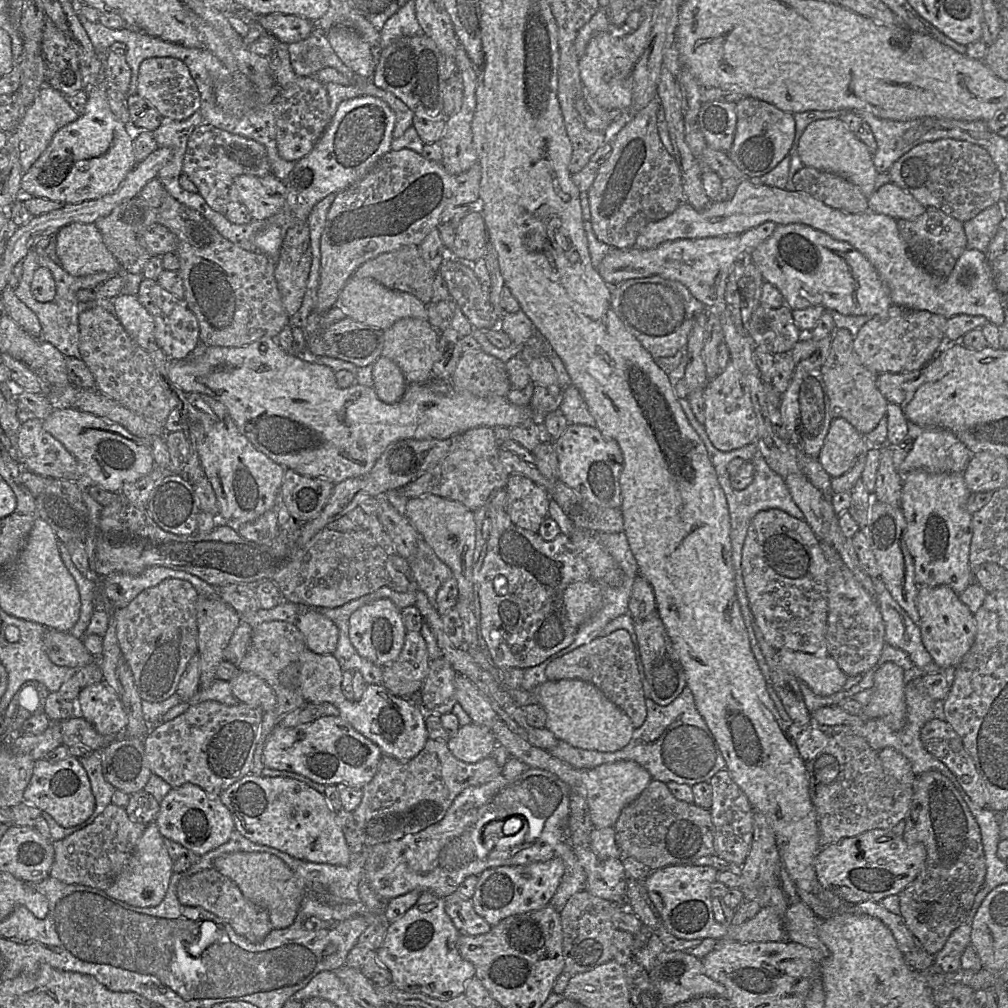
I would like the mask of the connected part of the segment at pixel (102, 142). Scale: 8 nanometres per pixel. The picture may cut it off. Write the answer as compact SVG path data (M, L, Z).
M103 60L102 83L98 83L97 85L95 85L95 87L91 91L89 91L88 101L85 106L84 112L81 115L79 115L79 117L75 121L59 129L54 134L46 150L32 164L32 166L22 174L22 179L21 179L21 194L22 195L44 197L44 198L48 198L56 202L61 202L61 203L79 203L85 200L93 200L93 199L100 198L103 195L113 191L122 182L122 180L126 177L126 175L135 167L135 165L138 162L134 155L133 139L127 132L125 124L120 122L112 113L110 109L110 105L108 103L106 91L107 91L107 81L106 81L106 77L104 76L104 60Z

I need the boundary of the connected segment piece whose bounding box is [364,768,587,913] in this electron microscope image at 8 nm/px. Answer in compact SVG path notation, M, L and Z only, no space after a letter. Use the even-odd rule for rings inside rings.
M527 768L522 775L513 779L507 779L501 774L482 785L468 787L454 799L446 815L438 823L418 833L406 835L399 840L366 846L364 868L369 885L379 898L386 901L413 890L429 891L445 899L457 891L468 876L479 876L487 869L527 865L560 858L564 863L565 871L556 893L549 903L560 913L569 898L575 893L586 890L587 886L587 875L577 861L566 837L566 826L570 813L569 796L570 786L568 784L555 774L538 768ZM509 816L517 816L515 817L516 821L523 824L521 831L513 833L514 836L499 832L495 835L492 826L497 825L497 829L499 829L498 825L504 823Z

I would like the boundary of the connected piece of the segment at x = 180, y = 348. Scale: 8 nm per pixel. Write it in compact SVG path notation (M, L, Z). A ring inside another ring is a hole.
M144 277L138 291L140 303L154 320L154 335L158 346L173 360L187 359L200 342L198 319L185 299L179 299L164 289L158 281Z

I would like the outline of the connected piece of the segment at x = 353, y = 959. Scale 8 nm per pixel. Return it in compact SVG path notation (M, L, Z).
M356 944L349 952L345 965L360 971L375 986L386 986L392 982L391 972L380 962L375 950Z

